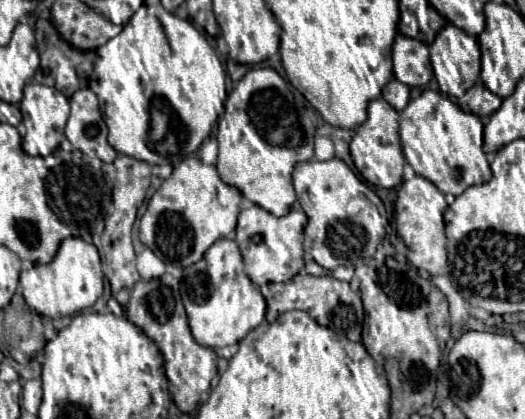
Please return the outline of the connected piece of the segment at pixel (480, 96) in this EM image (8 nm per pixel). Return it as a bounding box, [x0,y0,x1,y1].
[457,82,501,118]

